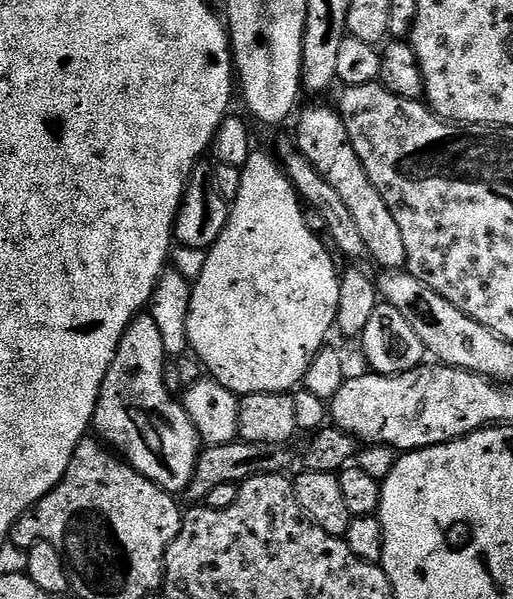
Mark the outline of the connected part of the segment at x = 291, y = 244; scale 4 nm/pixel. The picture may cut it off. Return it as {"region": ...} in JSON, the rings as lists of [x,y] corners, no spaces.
{"region":[[[255,150],[240,169],[239,194],[236,200],[232,201],[229,209],[229,221],[223,234],[219,234],[213,247],[206,251],[206,265],[203,266],[202,274],[192,285],[189,317],[186,322],[187,334],[189,335],[188,347],[191,349],[192,355],[201,361],[204,371],[212,379],[218,380],[223,386],[227,386],[227,390],[231,390],[239,398],[251,394],[263,394],[264,392],[292,393],[304,381],[315,354],[326,347],[328,340],[325,339],[329,336],[329,328],[331,332],[337,323],[337,311],[339,310],[339,286],[341,285],[339,268],[333,265],[333,260],[329,257],[330,249],[328,247],[325,249],[321,245],[322,237],[312,233],[307,228],[306,209],[303,207],[301,197],[297,195],[289,179],[285,177],[280,163],[270,153],[269,156],[261,150]]]}

